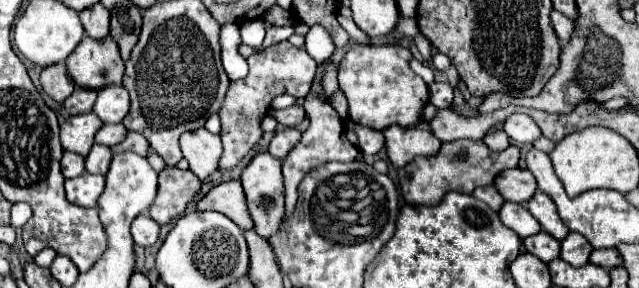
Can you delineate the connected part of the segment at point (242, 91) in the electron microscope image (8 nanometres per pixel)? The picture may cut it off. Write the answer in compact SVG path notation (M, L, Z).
M282 41L278 45L272 45L264 51L258 51L250 55L248 59L250 73L244 79L230 81L224 105L220 109L220 119L222 119L222 143L224 143L224 155L220 159L222 169L232 169L238 165L238 161L260 141L262 131L260 131L260 121L270 109L272 97L278 93L288 93L292 97L306 97L310 91L310 83L316 75L316 61L304 51L288 41Z

